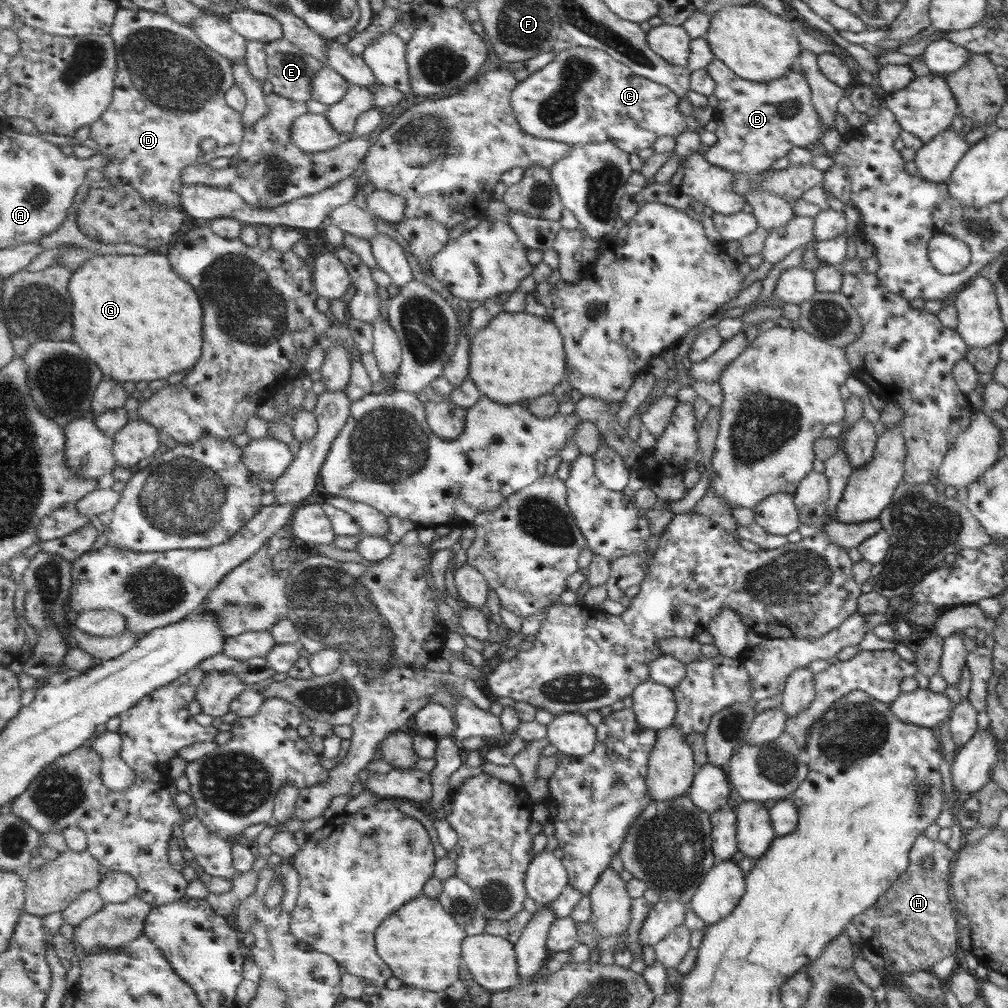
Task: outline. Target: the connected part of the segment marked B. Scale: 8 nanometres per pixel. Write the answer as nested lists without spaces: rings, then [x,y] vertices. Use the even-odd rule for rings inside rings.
[[[714,58],[714,61],[705,68],[705,72],[714,82],[712,95],[718,98],[717,105],[713,108],[712,117],[717,125],[714,132],[717,140],[712,146],[708,146],[707,151],[702,154],[702,158],[709,164],[724,168],[733,174],[735,172],[762,173],[769,169],[774,160],[786,156],[790,148],[808,146],[820,135],[819,116],[811,104],[810,88],[802,74],[789,70],[783,76],[767,82],[751,82],[739,78],[734,71],[717,58]]]

